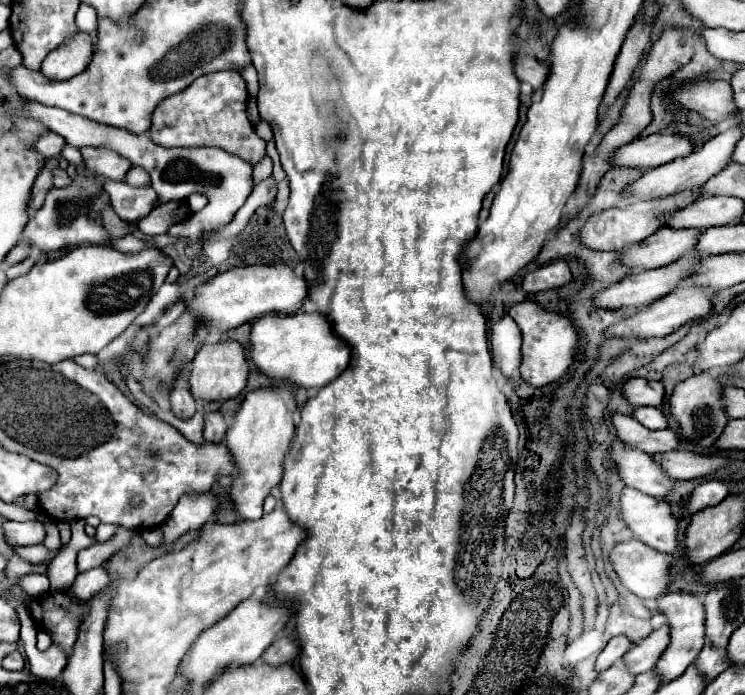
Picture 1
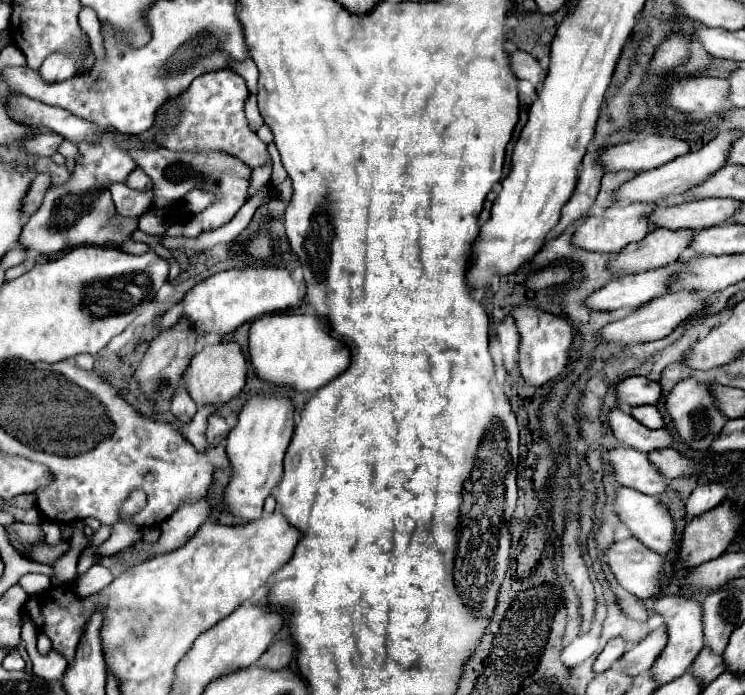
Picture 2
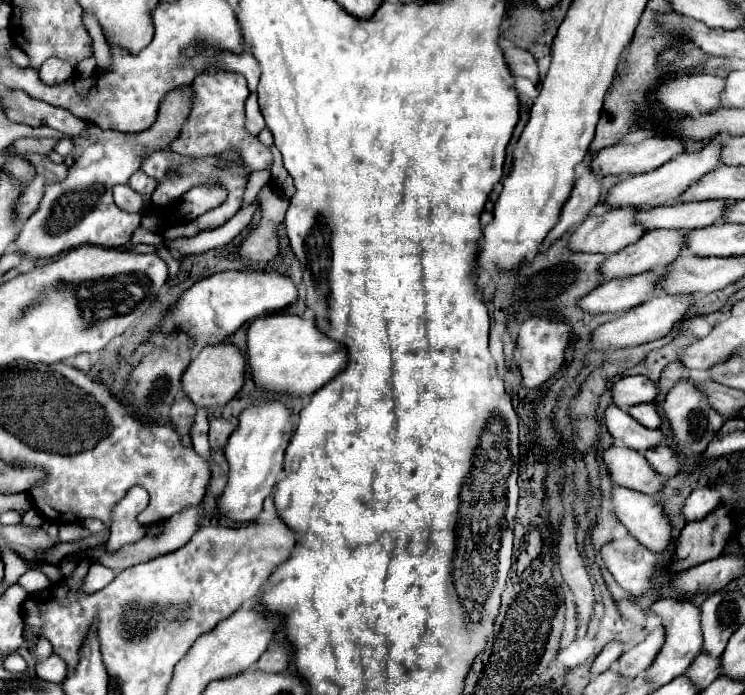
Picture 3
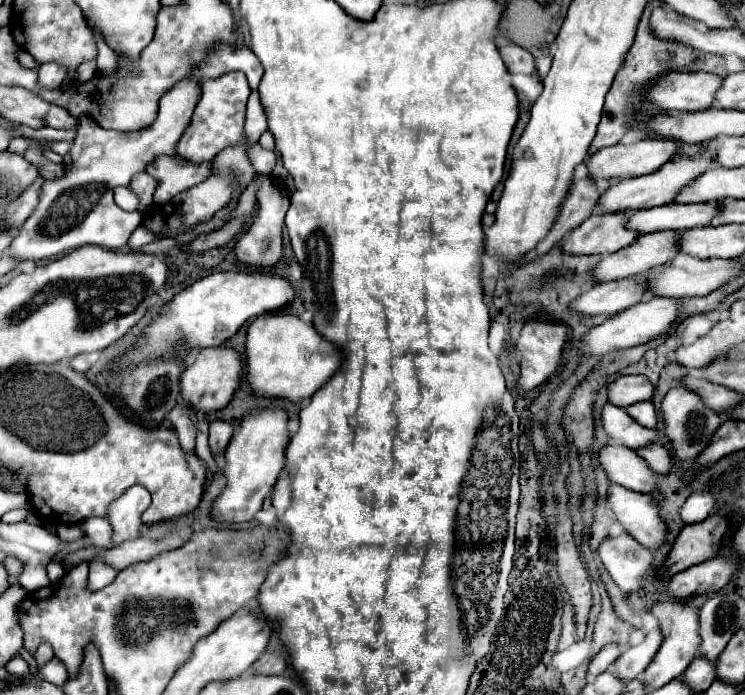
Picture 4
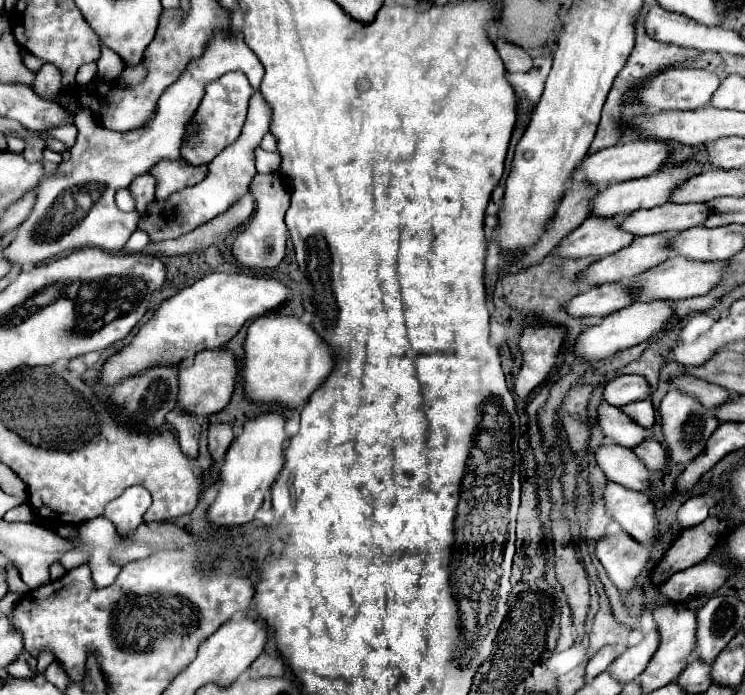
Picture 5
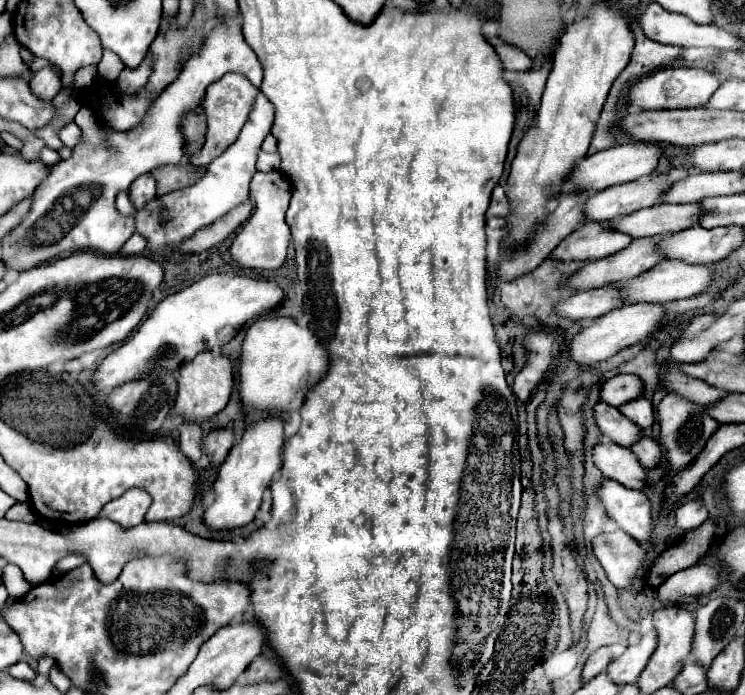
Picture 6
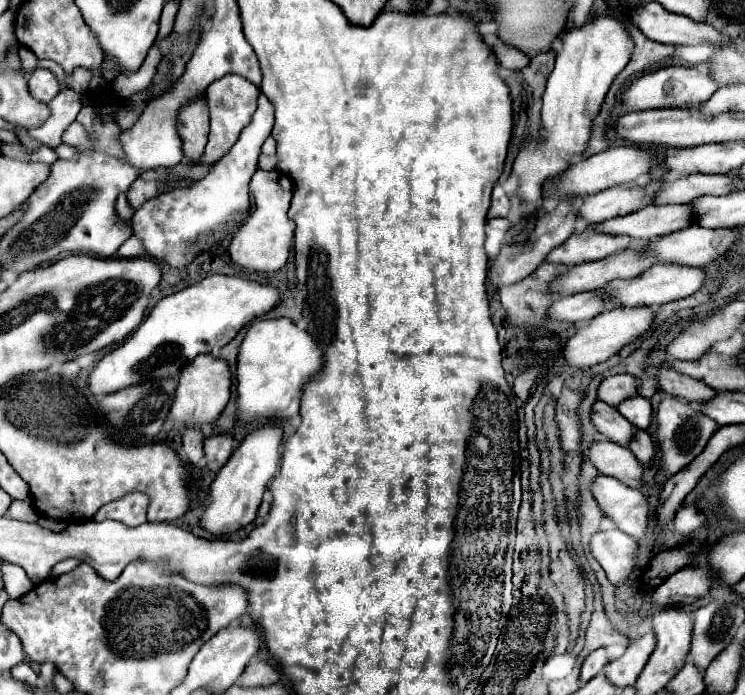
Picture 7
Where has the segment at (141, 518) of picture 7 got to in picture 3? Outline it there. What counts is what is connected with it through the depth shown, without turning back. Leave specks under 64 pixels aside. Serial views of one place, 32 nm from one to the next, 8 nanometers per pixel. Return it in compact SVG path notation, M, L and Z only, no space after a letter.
M136 486L126 492L126 496L116 502L112 510L112 522L110 522L110 537L104 545L105 550L118 550L124 542L134 542L144 536L144 528L138 522L138 514L148 506L150 496L144 488Z

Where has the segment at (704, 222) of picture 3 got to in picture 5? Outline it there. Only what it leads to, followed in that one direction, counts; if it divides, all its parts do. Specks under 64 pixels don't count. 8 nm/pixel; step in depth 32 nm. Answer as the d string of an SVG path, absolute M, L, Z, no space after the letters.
M662 204L650 210L636 210L620 220L620 228L634 236L650 236L662 232L682 232L692 226L702 226L710 210L706 204Z

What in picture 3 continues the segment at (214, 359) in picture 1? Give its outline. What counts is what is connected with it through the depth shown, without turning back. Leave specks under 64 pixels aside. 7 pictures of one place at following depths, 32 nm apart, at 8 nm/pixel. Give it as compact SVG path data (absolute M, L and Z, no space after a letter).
M216 344L216 346L204 346L200 354L188 364L184 376L182 376L182 390L184 396L188 396L196 408L218 408L228 404L238 390L244 384L244 356L234 344Z

